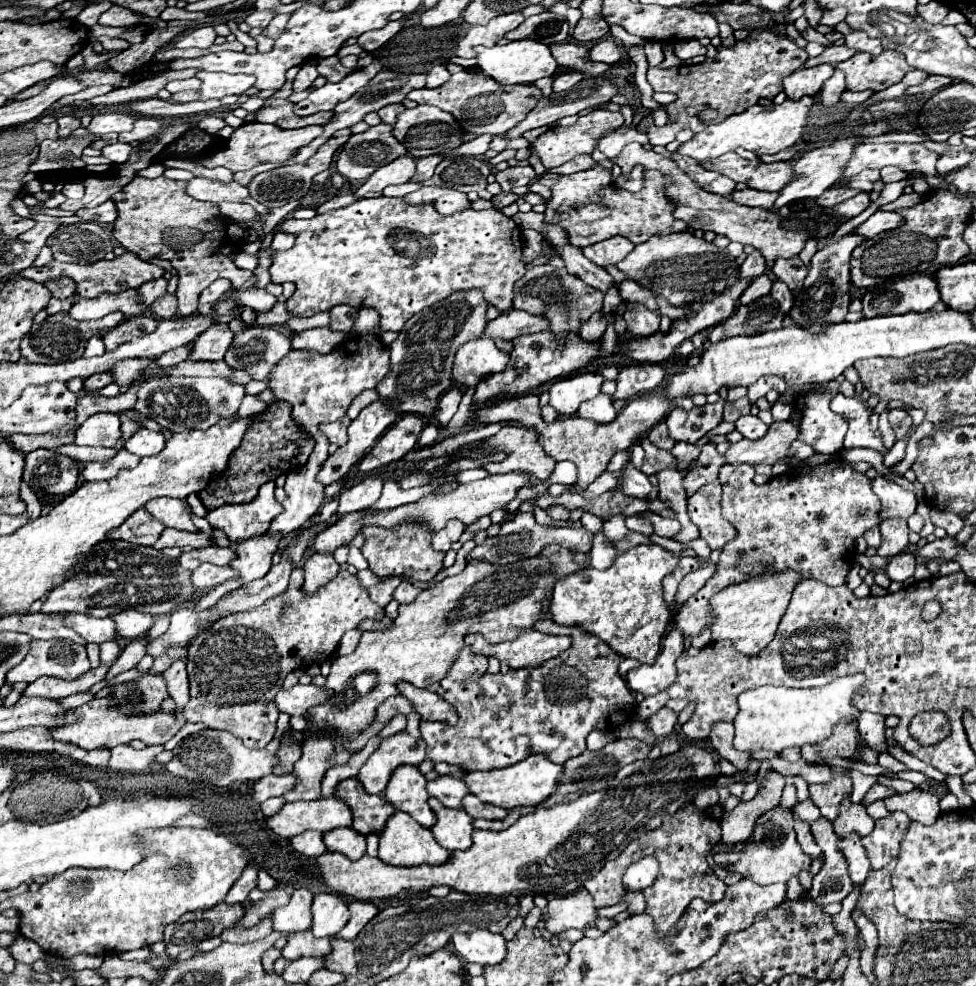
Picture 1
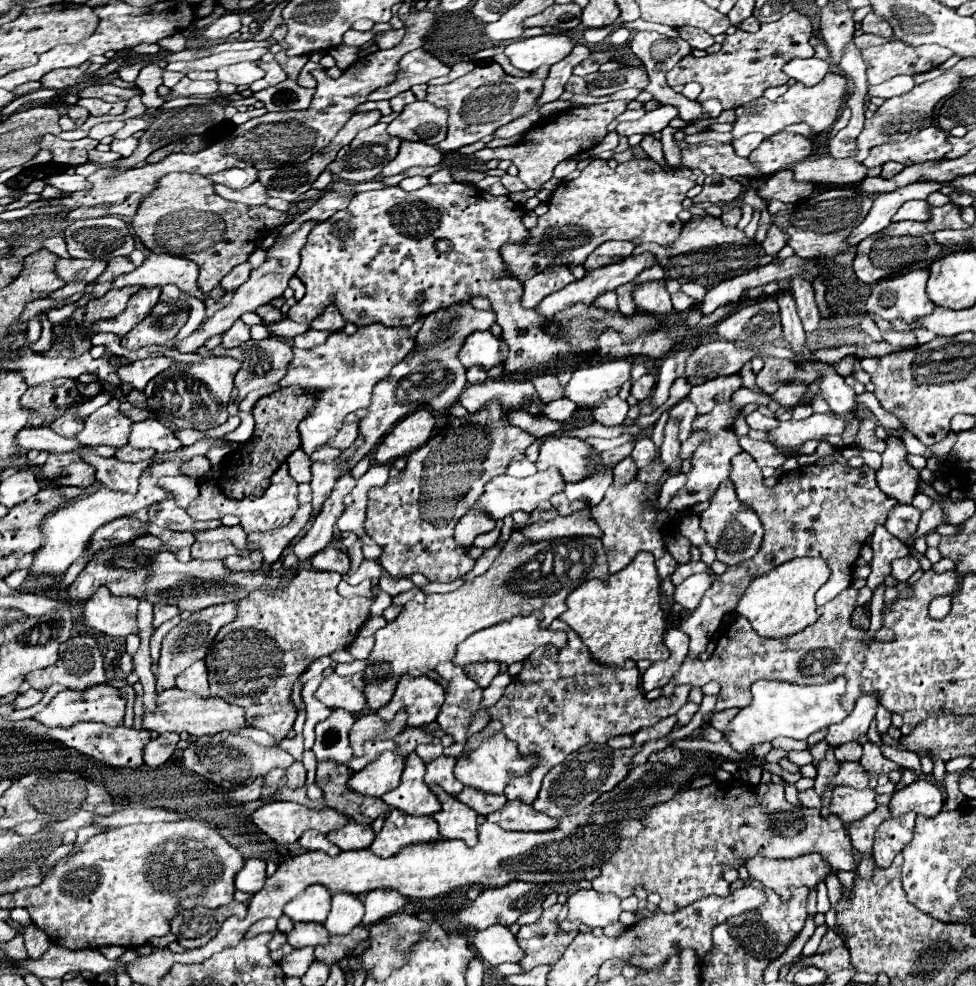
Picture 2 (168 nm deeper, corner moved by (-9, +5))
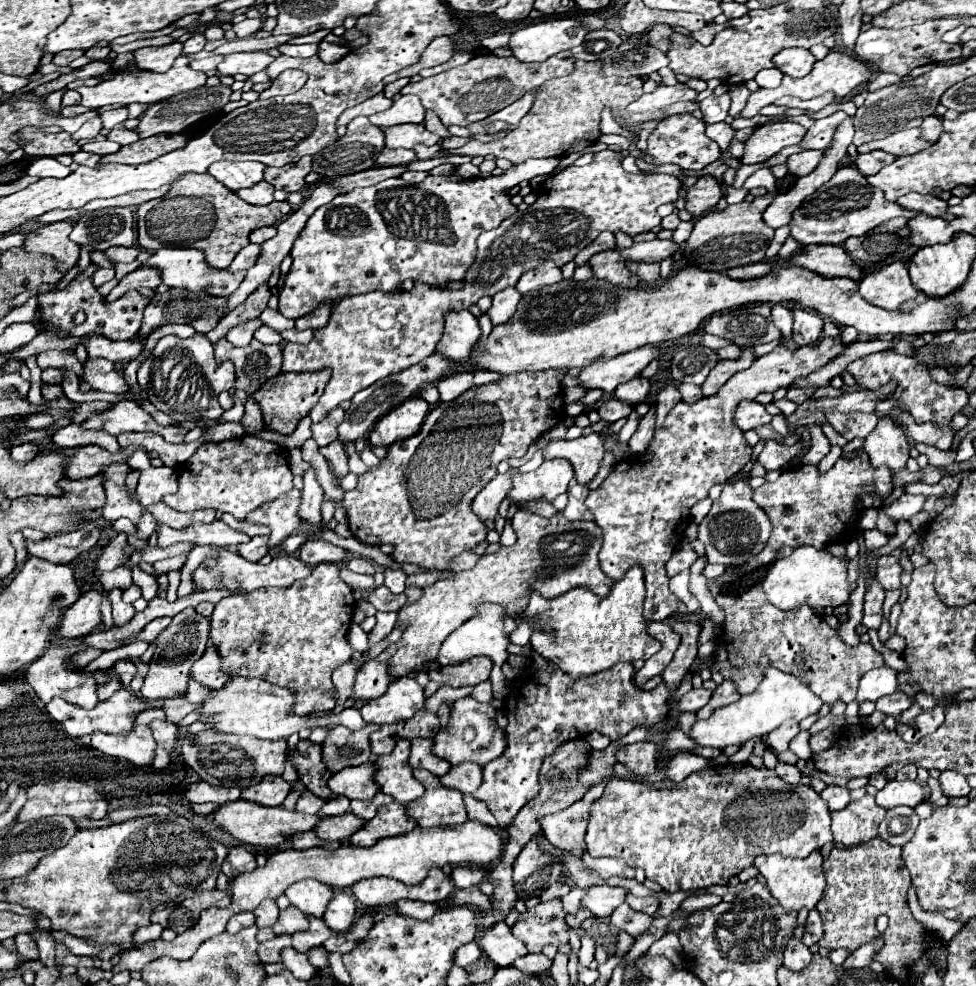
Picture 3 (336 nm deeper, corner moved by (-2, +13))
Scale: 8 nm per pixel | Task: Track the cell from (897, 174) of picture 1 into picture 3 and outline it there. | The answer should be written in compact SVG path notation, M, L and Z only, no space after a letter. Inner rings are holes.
M875 150L875 152L869 152L869 154L859 154L859 158L855 160L855 164L857 164L857 168L865 176L871 176L871 174L877 174L881 168L889 166L889 162L893 162L893 160L895 160L893 154Z

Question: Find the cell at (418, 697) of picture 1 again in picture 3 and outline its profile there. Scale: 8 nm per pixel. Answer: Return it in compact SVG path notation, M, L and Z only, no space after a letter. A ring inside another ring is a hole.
M413 676L399 678L389 684L383 696L365 702L361 706L361 716L365 722L373 722L379 726L409 720L425 706L423 690L425 688Z

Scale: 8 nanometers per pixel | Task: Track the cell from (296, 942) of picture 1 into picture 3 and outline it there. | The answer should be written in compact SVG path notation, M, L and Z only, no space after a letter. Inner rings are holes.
M289 906L287 910L283 910L283 912L279 914L275 926L273 926L273 930L275 930L277 936L281 936L281 934L293 936L295 932L301 932L301 930L305 930L305 928L309 928L309 920L307 920L307 916L305 916L301 910L297 910L295 906Z

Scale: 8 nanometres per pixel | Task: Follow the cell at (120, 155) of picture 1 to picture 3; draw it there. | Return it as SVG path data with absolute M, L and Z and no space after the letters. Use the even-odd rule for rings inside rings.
M111 130L111 132L107 134L107 140L113 140L113 142L117 142L117 144L121 144L121 146L129 146L129 144L137 142L139 136L137 136L135 130Z

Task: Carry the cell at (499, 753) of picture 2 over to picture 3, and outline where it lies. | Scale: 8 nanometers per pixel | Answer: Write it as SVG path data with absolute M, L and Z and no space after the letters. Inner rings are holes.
M461 698L453 704L449 726L435 736L433 746L433 752L439 758L447 760L451 766L463 762L475 762L479 766L485 766L487 762L499 758L503 750L505 750L505 730L497 726L495 710L489 704L477 702L475 698Z

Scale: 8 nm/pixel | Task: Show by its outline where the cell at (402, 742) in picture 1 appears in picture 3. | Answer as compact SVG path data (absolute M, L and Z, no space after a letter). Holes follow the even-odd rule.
M369 760L361 766L345 768L337 774L333 774L331 780L327 782L327 786L337 796L373 798L373 794L379 790L379 784L373 780L375 772L377 772L377 766L375 766L375 762Z

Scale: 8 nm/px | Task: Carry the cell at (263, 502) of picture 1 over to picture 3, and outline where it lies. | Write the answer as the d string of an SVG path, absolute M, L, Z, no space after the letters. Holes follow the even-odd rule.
M241 436L223 442L205 442L197 452L177 468L179 490L169 494L163 502L179 512L193 512L213 508L233 514L237 520L263 504L277 500L277 496L293 488L293 474L287 462L287 452L275 442L265 442L255 436Z

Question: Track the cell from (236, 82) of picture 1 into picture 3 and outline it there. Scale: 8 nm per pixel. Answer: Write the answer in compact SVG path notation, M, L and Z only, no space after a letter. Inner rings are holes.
M247 52L247 54L229 54L223 58L223 62L217 66L217 72L223 76L251 76L255 72L261 72L273 62L273 56L267 52Z

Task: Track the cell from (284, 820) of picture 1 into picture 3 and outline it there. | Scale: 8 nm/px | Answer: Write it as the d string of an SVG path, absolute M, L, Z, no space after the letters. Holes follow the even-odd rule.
M235 800L229 804L221 804L219 810L215 810L215 820L237 840L263 846L263 848L277 848L287 838L291 838L295 832L307 832L313 830L315 824L321 820L317 814L303 814L297 810L287 810L285 806L273 806L265 808L263 804L253 804L249 800Z

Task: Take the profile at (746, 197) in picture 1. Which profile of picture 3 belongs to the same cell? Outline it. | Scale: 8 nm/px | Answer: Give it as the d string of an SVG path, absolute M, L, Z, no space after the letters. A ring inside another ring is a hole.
M803 150L801 154L793 154L787 160L787 172L791 176L803 178L817 168L821 158L823 158L823 150Z

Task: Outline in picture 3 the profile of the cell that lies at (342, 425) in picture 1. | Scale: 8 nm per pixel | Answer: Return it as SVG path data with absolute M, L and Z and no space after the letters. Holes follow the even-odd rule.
M335 408L335 410L331 410L321 422L317 422L317 424L311 426L313 440L315 440L319 446L327 446L327 444L331 444L331 442L337 438L337 426L341 424L343 414L345 414L345 412L343 412L341 408Z

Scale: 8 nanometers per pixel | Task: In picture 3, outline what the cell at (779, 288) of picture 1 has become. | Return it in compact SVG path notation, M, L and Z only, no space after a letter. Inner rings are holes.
M775 304L773 306L773 324L781 330L785 340L791 340L791 328L793 328L793 314L785 304Z

